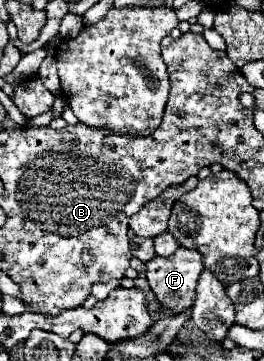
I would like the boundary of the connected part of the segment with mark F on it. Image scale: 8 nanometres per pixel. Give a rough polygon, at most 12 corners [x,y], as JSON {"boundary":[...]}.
{"boundary":[[194,249],[146,263],[156,299],[182,313],[192,307],[202,257]]}

